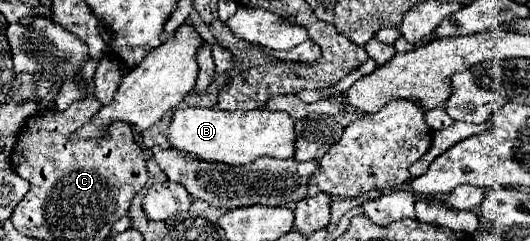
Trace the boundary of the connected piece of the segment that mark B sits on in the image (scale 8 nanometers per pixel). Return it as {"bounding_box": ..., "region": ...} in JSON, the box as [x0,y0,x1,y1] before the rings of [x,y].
{"bounding_box":[168,107,294,165],"region":[[[186,107],[176,109],[170,127],[168,143],[172,149],[188,153],[196,161],[224,163],[224,165],[248,165],[258,157],[292,159],[294,157],[294,119],[282,111],[220,111]]]}

